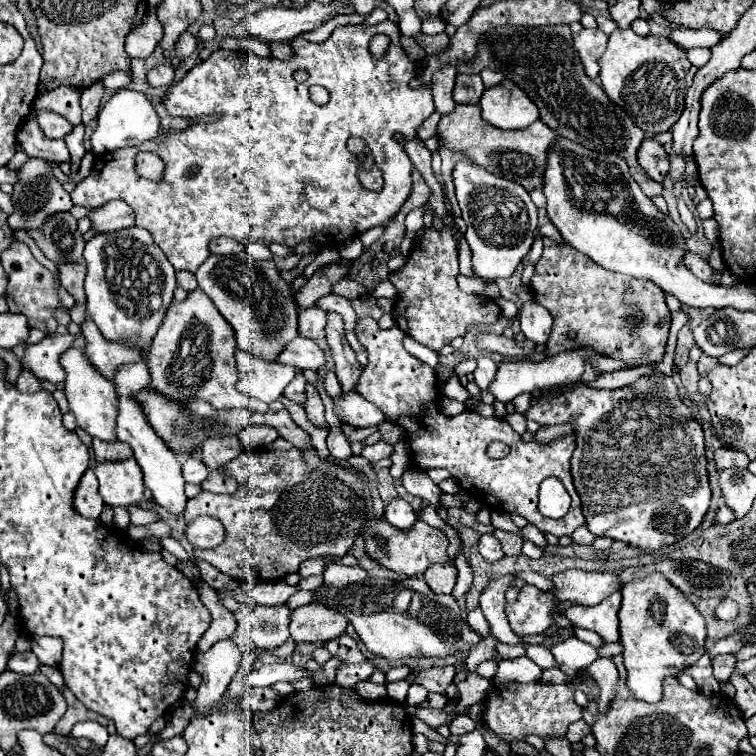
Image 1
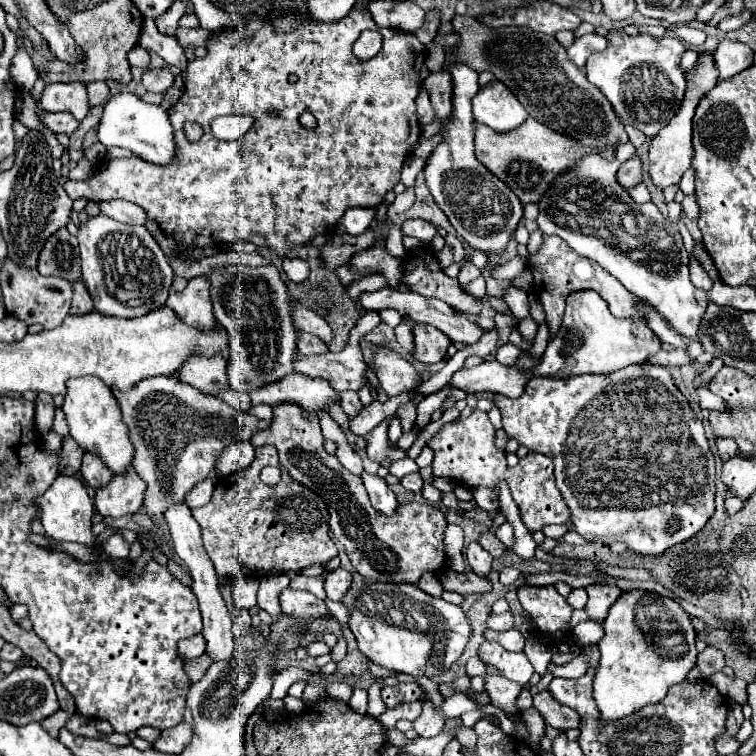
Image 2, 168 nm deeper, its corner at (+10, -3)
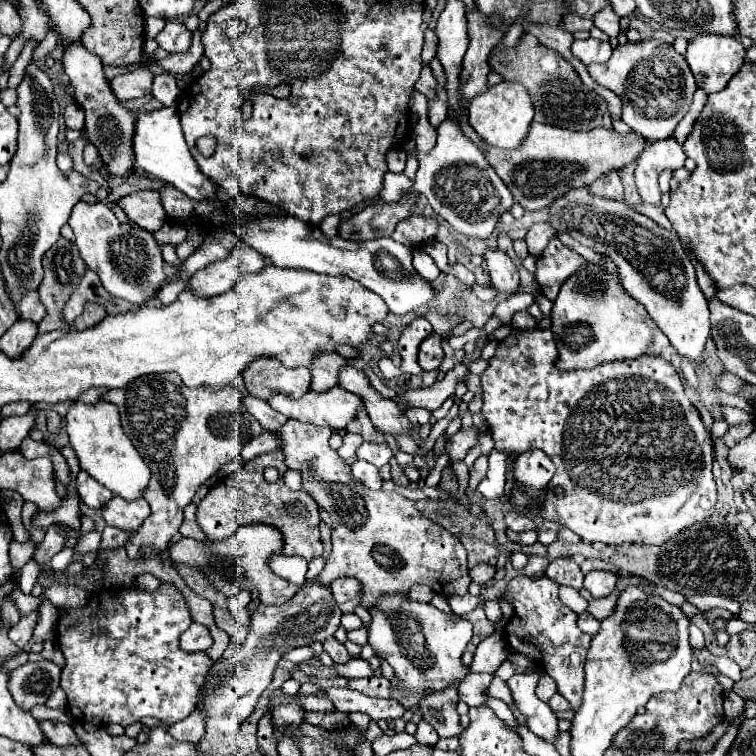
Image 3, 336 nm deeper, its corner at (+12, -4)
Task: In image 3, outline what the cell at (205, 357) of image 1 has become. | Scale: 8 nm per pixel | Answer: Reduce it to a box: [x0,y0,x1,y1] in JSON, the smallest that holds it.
[188,241,266,295]

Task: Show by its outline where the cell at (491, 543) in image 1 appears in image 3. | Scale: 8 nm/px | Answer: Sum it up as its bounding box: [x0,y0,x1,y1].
[470,563,496,585]

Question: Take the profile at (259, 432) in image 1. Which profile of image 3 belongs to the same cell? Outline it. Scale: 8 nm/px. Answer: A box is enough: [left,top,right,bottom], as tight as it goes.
[278,419,472,609]

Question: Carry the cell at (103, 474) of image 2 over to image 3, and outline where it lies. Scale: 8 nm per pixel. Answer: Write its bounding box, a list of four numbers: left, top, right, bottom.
[76,471,114,509]

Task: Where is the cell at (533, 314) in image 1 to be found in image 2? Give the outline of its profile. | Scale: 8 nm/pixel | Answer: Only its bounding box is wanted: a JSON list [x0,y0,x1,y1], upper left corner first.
[504,288,530,320]

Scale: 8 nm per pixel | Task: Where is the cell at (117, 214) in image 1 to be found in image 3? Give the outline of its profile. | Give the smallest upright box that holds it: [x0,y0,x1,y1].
[118,191,168,231]

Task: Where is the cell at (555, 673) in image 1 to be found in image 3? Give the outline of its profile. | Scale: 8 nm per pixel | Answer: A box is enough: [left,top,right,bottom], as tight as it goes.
[548,693,572,713]

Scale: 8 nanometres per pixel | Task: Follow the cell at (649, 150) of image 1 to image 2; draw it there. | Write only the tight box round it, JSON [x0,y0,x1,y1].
[618,154,642,188]

